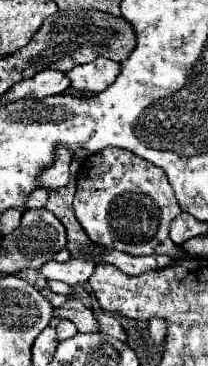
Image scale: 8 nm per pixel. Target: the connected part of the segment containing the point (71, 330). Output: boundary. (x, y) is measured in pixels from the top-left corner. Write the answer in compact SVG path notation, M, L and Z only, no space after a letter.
M59 319L57 323L57 339L63 341L67 337L73 337L77 333L77 327L71 323L71 321L65 321L65 319Z

